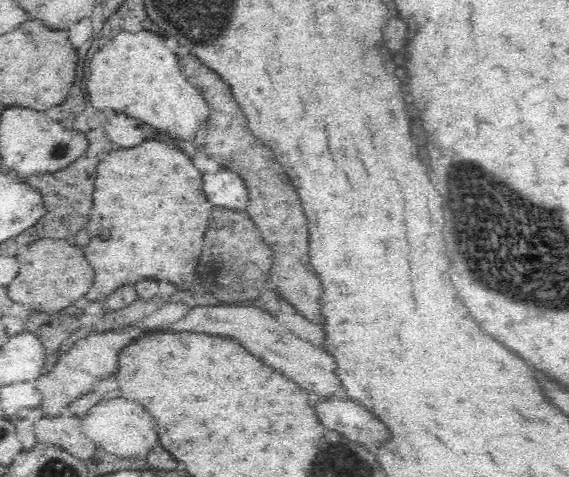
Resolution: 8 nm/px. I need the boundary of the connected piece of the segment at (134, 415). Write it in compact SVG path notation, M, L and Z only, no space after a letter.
M121 397L101 401L93 409L87 411L85 421L82 421L85 435L93 443L103 447L107 453L124 458L137 457L151 451L157 445L157 431L155 431L155 419L137 403L129 403Z

